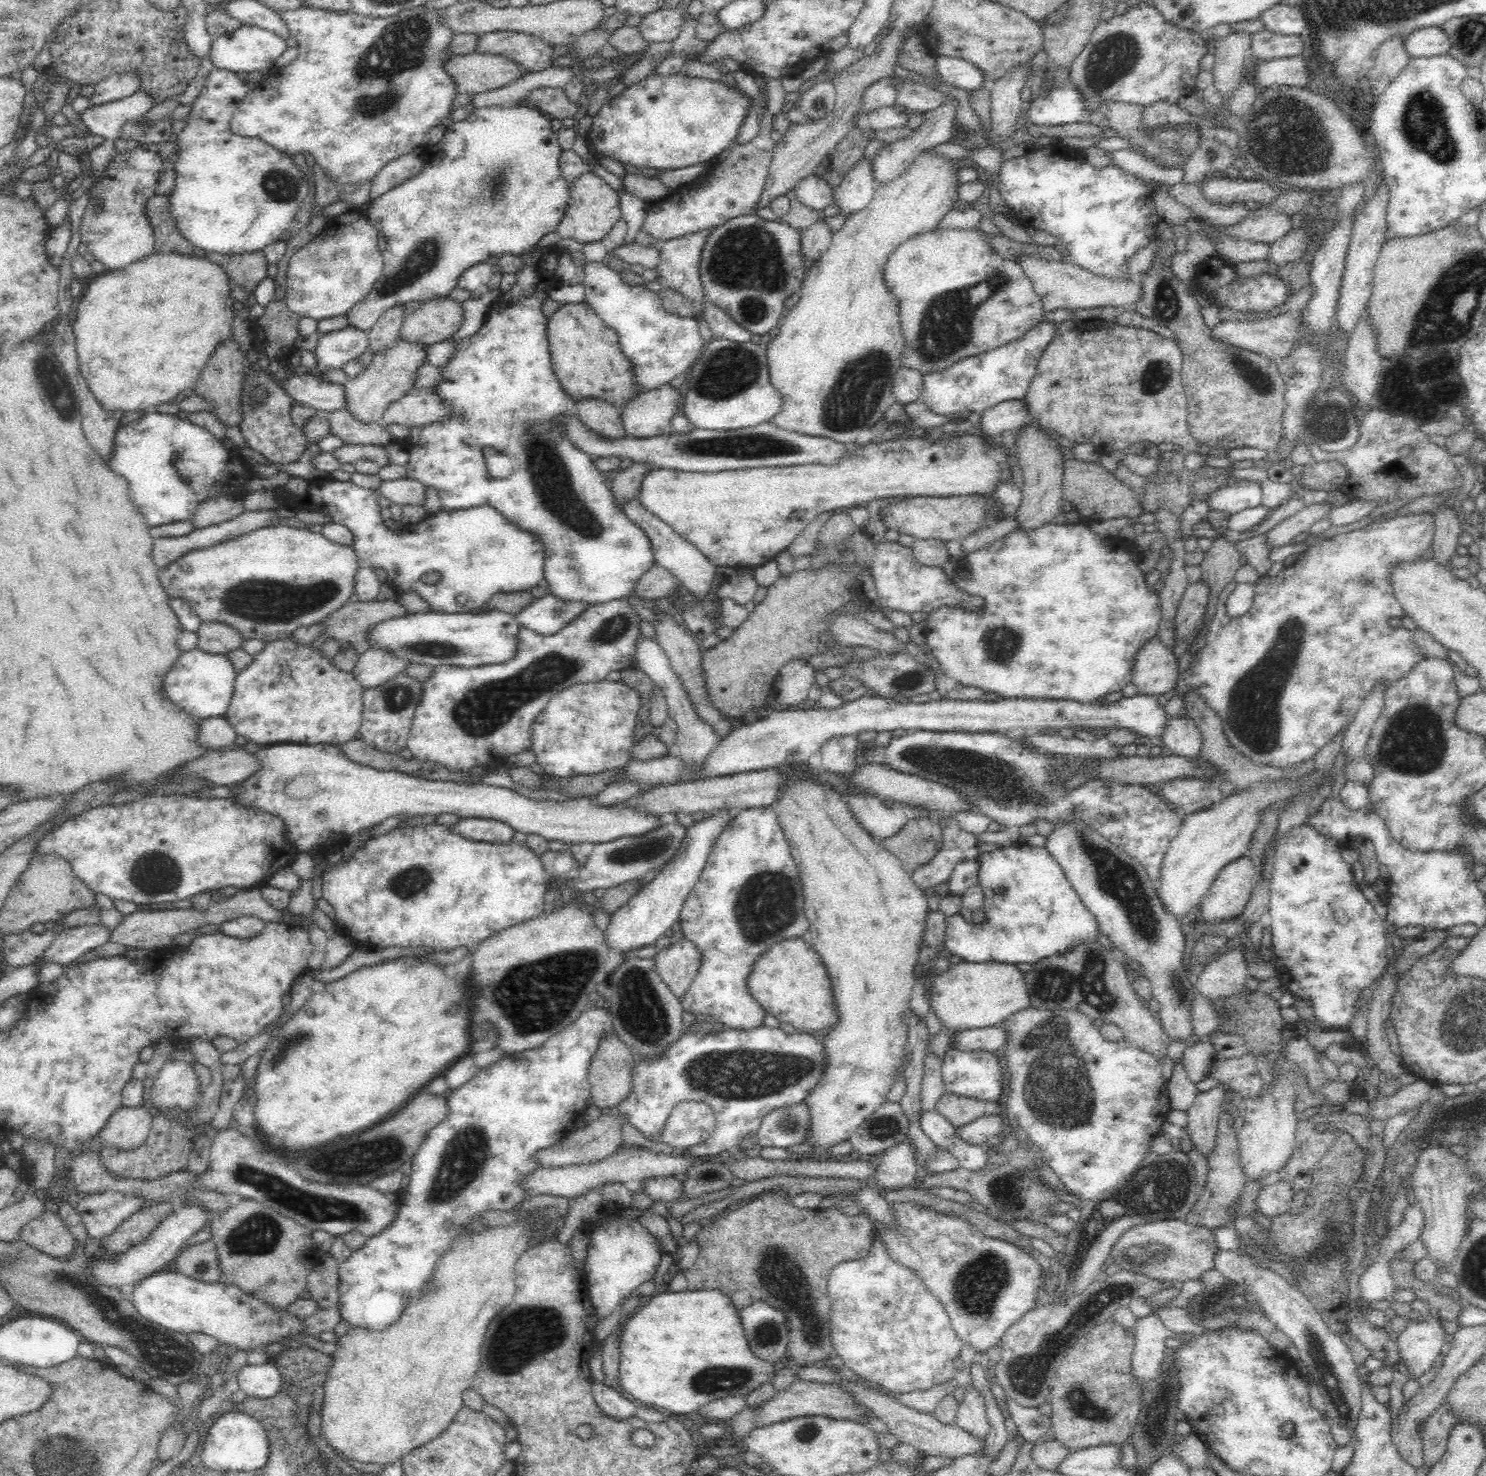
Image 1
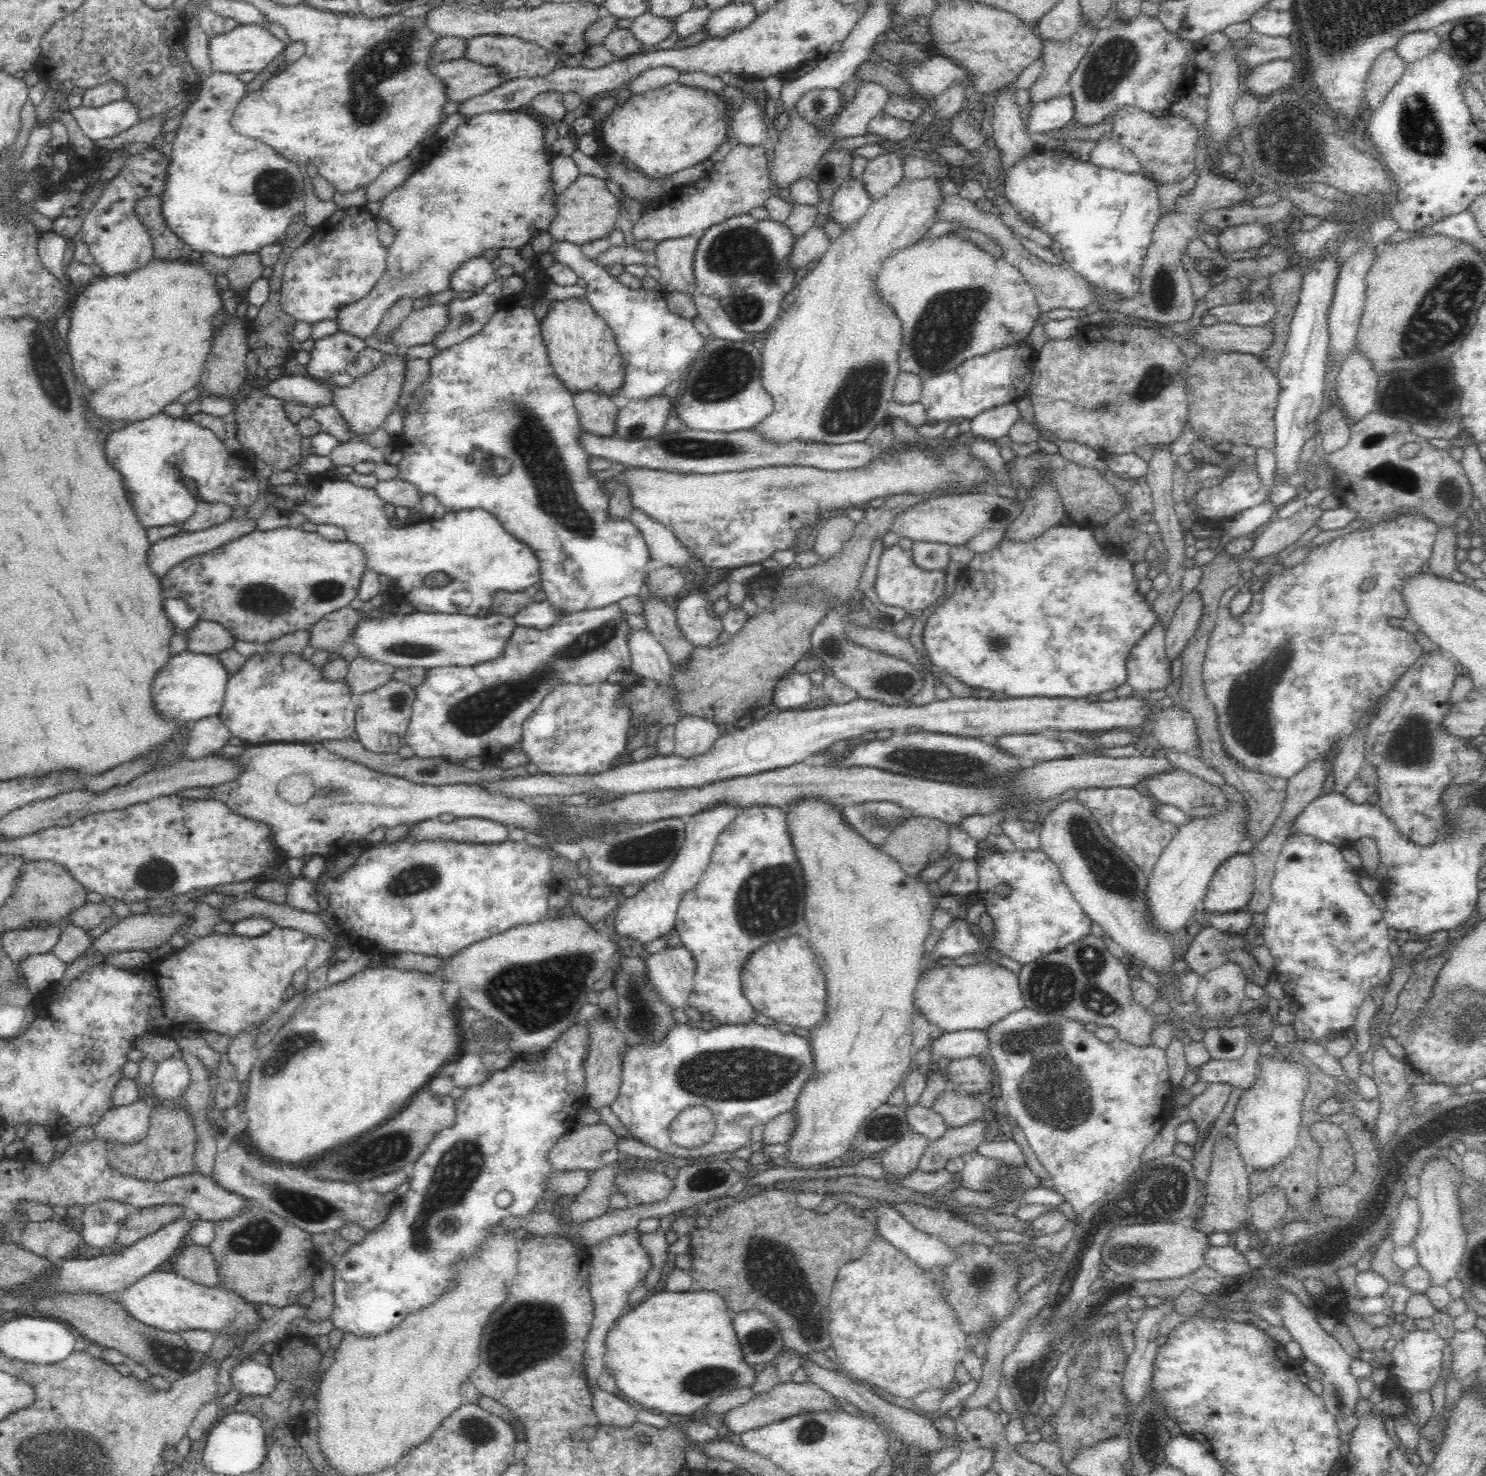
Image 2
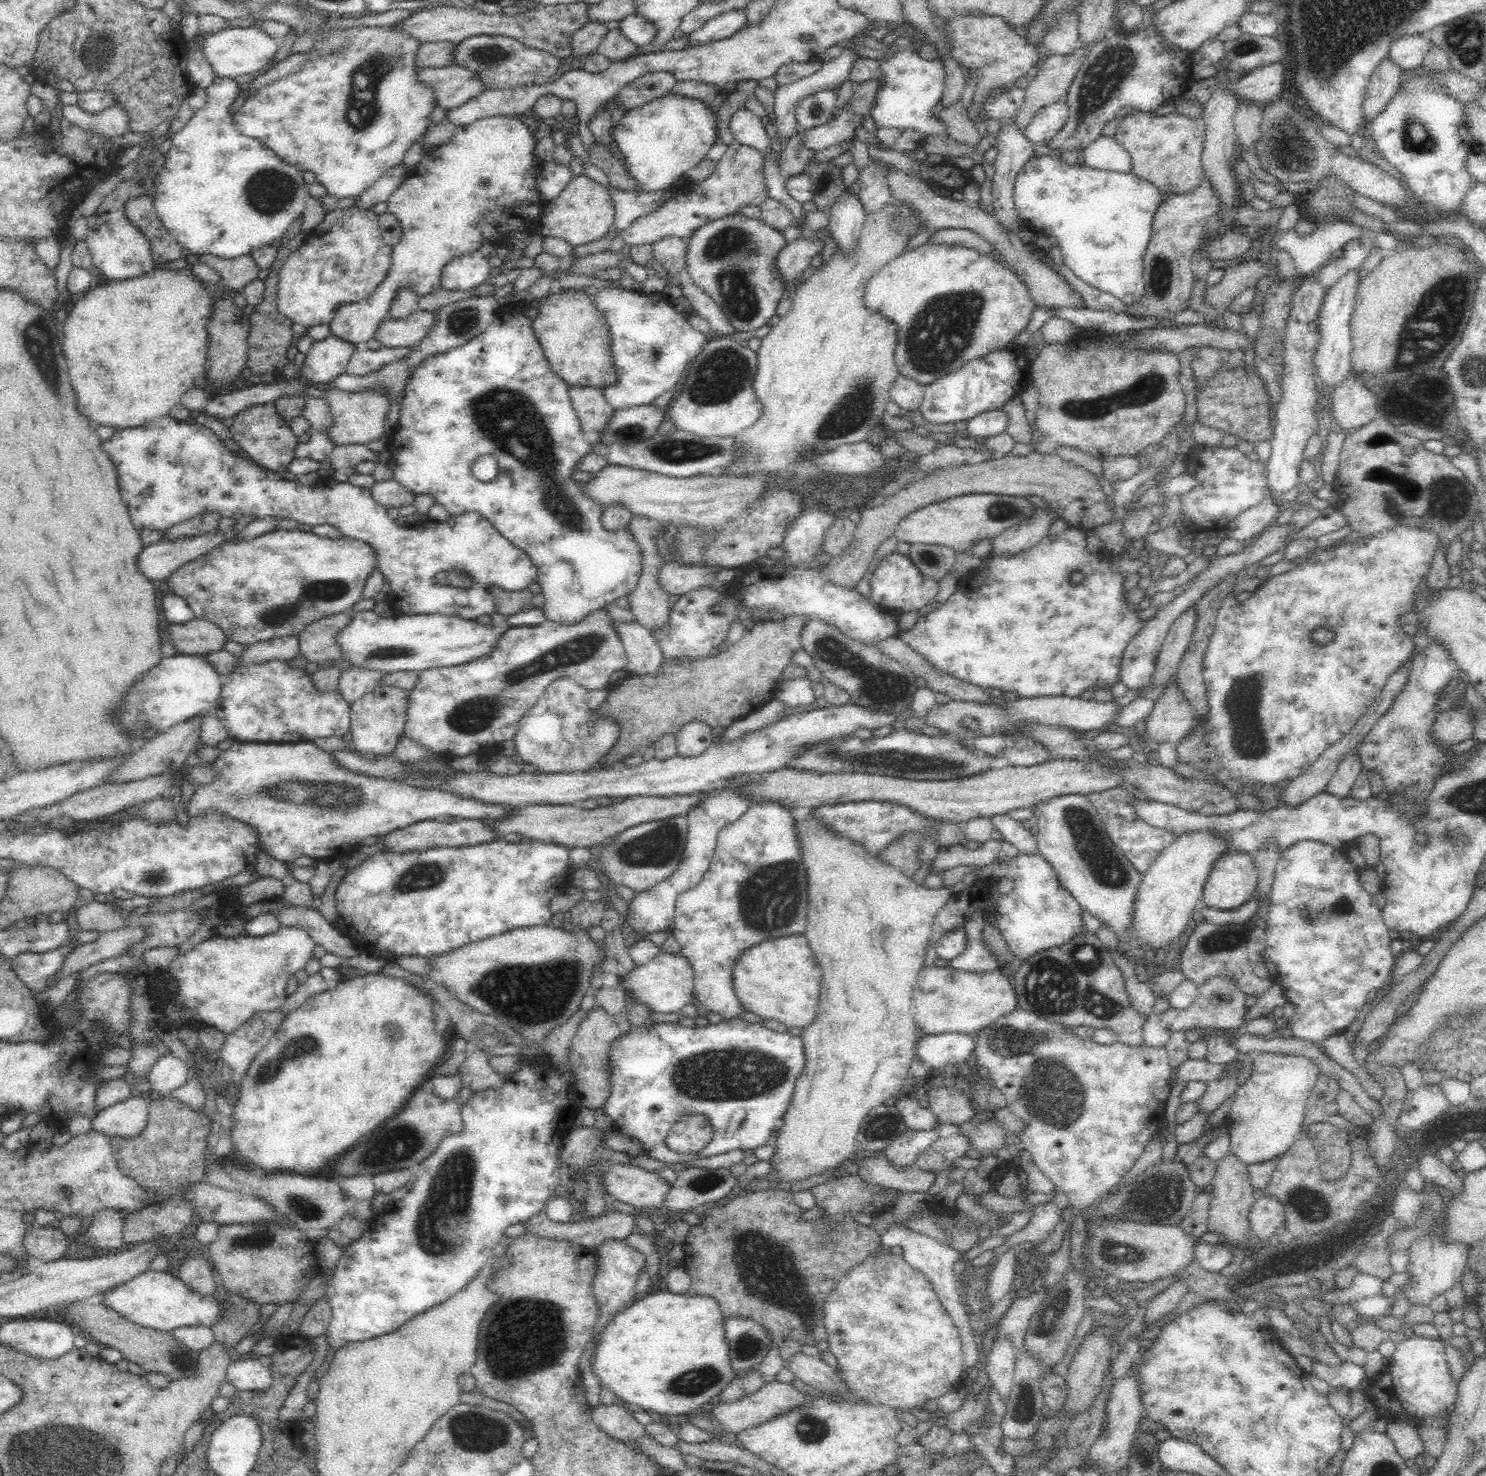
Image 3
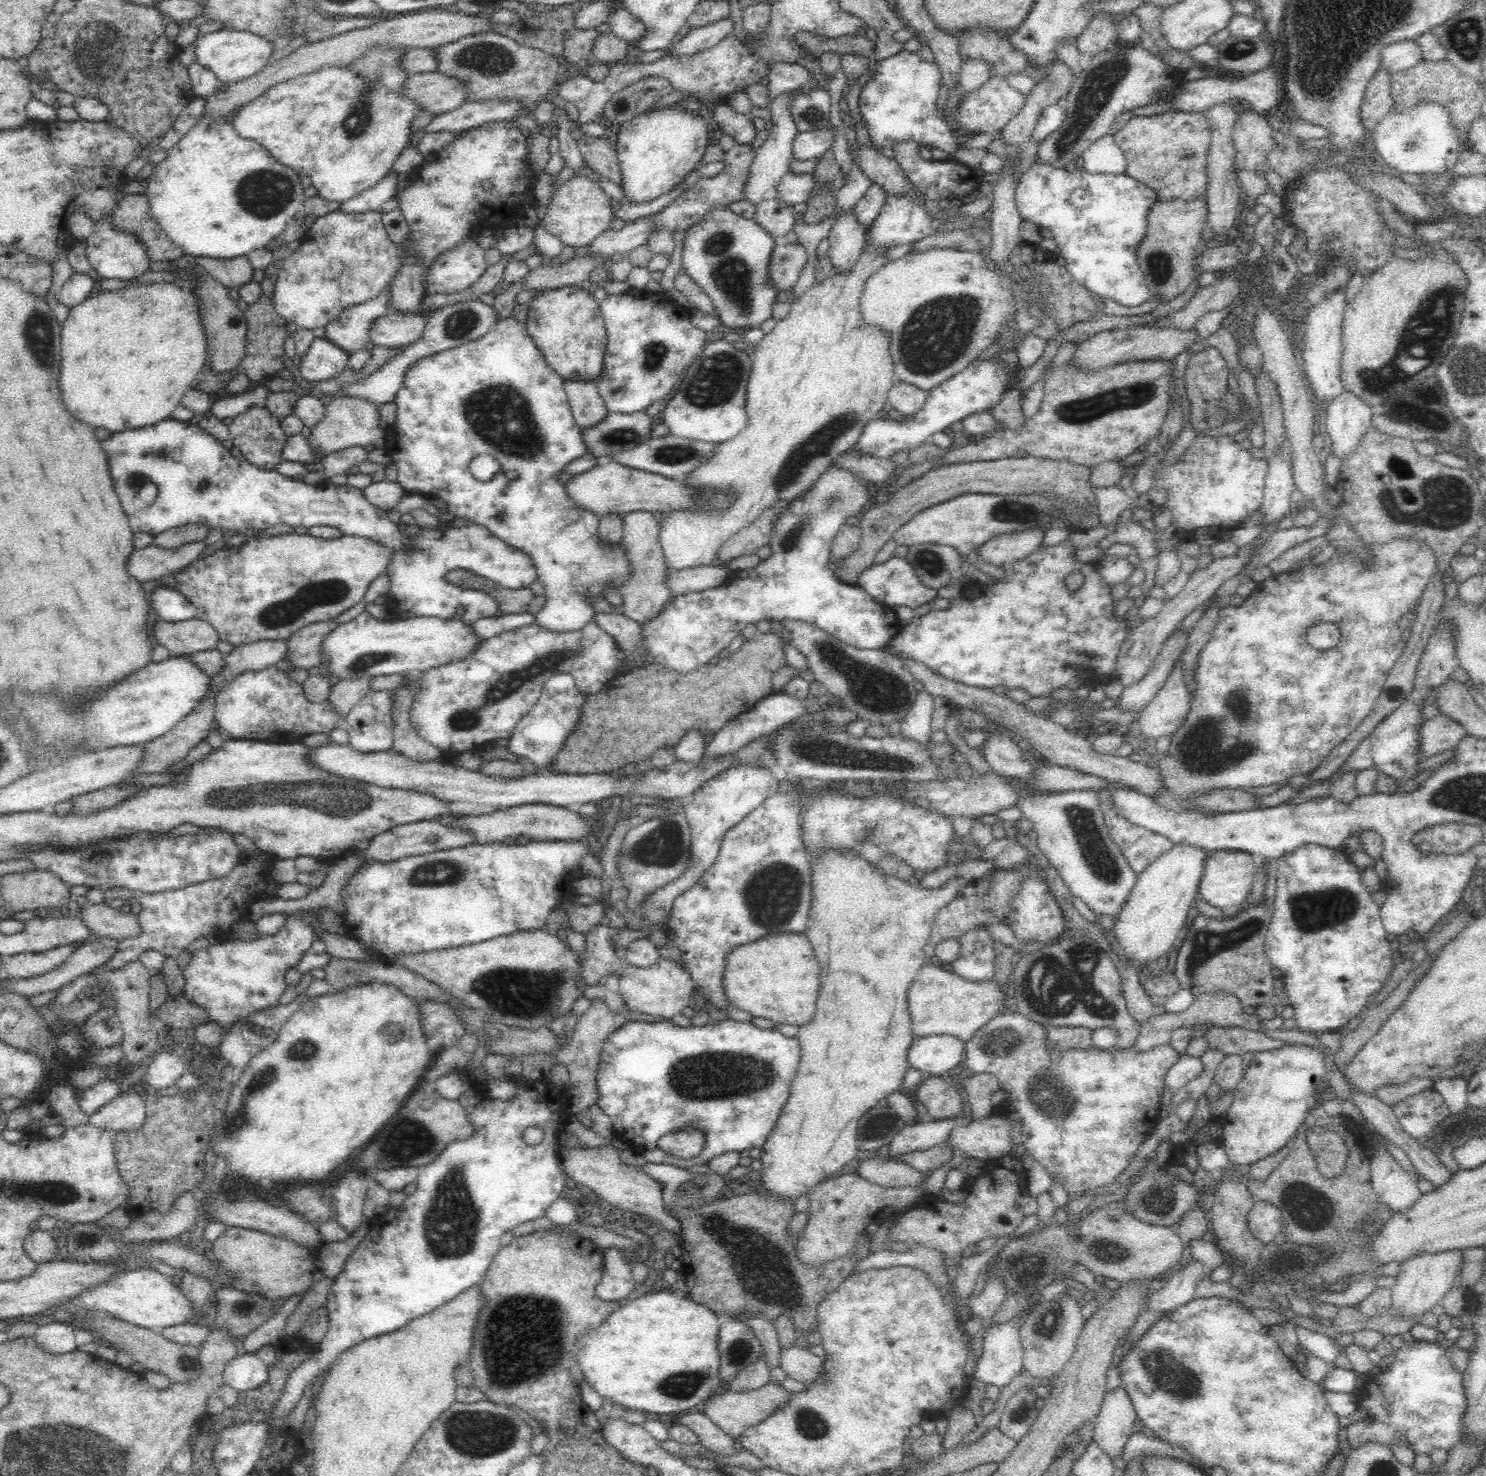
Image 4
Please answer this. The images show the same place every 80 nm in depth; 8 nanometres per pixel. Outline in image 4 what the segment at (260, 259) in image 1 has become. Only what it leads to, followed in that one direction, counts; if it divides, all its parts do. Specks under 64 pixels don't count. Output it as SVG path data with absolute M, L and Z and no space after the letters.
M246 255L229 259L216 259L206 256L192 259L194 265L199 264L208 276L215 278L227 289L238 288L252 281L254 269Z

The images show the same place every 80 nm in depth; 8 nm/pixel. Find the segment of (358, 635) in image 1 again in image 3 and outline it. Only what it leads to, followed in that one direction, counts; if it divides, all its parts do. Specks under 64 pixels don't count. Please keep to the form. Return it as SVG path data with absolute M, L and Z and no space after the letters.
M345 611L311 622L312 624L298 634L299 653L307 662L318 662L321 665L344 661L345 654L340 650L335 636L340 634L351 620L350 612Z

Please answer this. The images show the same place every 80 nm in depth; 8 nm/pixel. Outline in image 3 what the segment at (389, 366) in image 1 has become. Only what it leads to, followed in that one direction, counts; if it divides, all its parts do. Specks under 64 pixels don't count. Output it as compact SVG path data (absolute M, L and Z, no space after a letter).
M311 386L305 388L304 396L322 398L327 402L328 407L330 407L330 413L334 417L334 424L332 424L332 428L328 432L325 432L325 435L331 438L335 446L346 444L367 445L372 440L378 440L380 436L384 436L386 433L384 422L392 402L388 391L378 391L377 389L376 391L362 393L344 393L333 387L324 391Z

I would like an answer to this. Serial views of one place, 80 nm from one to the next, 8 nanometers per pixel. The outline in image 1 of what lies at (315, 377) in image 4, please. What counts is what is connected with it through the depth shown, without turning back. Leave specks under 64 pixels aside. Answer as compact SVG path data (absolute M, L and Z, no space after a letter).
M353 326L341 330L319 333L316 350L316 376L326 373L329 369L341 370L346 362L354 361L360 354L370 350L367 333Z

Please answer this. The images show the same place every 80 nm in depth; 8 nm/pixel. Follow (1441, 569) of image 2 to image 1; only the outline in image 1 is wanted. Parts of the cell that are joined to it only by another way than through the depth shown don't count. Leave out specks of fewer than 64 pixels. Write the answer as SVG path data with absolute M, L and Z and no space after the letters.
M1452 504L1438 507L1433 511L1434 534L1432 538L1432 558L1444 566L1450 566L1450 558L1454 556L1461 528L1456 511Z

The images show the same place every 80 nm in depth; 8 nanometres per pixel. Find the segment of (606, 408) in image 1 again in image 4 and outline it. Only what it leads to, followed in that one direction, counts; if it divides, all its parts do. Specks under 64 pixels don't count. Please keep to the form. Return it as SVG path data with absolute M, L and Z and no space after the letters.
M564 381L564 391L568 396L574 421L582 430L597 426L609 411L598 393L597 382L571 382Z

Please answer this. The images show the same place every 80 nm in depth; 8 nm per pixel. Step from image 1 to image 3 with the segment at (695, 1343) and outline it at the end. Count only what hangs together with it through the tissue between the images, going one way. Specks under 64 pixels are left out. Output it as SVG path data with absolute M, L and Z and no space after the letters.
M669 1290L666 1291L654 1291L647 1292L644 1296L637 1297L638 1302L631 1302L626 1310L622 1310L620 1314L616 1314L608 1324L606 1328L602 1330L600 1338L596 1340L596 1352L593 1353L592 1372L600 1379L600 1387L607 1388L610 1392L613 1392L617 1396L620 1402L628 1405L634 1409L642 1411L648 1411L650 1414L695 1414L698 1412L705 1412L720 1393L730 1384L736 1380L736 1378L742 1376L742 1372L734 1371L732 1365L730 1365L729 1353L728 1353L728 1341L726 1341L725 1320L718 1300L713 1296L700 1296L672 1293Z

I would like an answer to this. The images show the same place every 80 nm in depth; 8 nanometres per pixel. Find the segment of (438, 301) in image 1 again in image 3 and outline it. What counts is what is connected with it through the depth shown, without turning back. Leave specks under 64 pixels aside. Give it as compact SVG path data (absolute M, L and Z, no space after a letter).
M420 310L401 319L388 317L378 325L373 338L382 347L416 347L430 332L437 319L436 310Z

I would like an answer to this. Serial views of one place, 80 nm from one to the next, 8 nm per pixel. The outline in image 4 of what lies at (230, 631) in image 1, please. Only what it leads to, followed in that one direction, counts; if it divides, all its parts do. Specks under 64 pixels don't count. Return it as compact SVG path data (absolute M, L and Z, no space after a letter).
M197 617L178 622L158 620L152 624L151 636L158 646L166 647L172 657L216 649L220 641L214 627Z

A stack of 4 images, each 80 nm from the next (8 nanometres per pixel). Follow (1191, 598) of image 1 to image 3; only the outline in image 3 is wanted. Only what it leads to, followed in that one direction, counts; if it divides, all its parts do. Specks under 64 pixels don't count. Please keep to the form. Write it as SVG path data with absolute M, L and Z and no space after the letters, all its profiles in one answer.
M1190 606L1182 616L1176 618L1158 653L1156 666L1151 676L1150 688L1162 686L1177 672L1178 664L1190 644L1196 624L1197 609Z

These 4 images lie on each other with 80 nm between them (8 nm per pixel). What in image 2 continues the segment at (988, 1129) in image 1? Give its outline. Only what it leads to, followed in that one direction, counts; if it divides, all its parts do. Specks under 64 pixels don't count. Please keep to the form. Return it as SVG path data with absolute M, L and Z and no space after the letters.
M982 1119L972 1125L964 1125L947 1130L940 1138L929 1141L921 1154L919 1169L924 1172L936 1172L944 1169L944 1164L954 1156L976 1150L988 1132L988 1126Z

